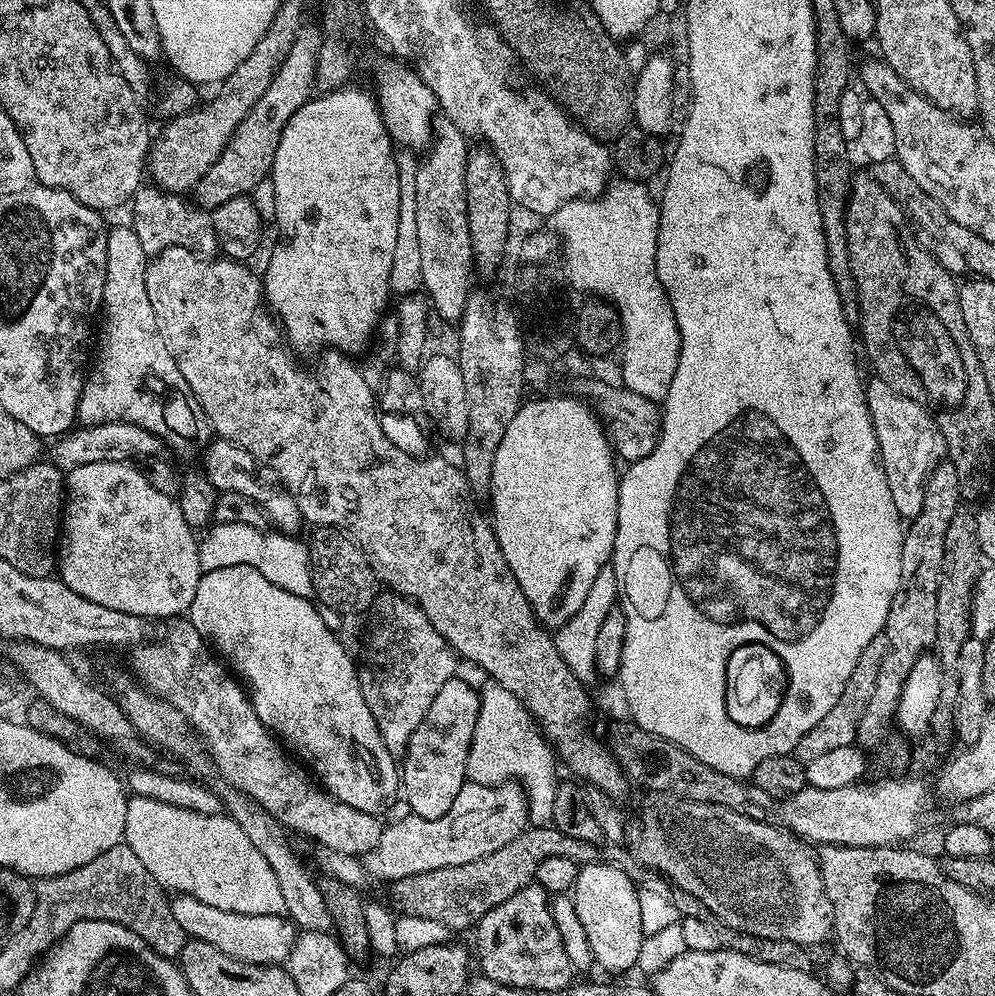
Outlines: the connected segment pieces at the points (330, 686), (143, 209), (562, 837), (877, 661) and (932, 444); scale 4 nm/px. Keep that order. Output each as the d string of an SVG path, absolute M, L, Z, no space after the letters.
M222 566L201 575L186 619L227 661L231 671L242 678L250 693L254 714L258 714L262 726L268 728L301 765L310 769L324 791L338 802L354 806L354 810L380 814L401 791L402 772L397 757L386 750L374 714L370 714L370 706L366 706L366 698L362 698L357 661L352 661L351 654L328 629L319 611L321 609L309 597L290 594L274 586L274 582L266 582L254 566Z
M142 186L132 197L132 220L130 227L138 234L138 242L142 242L142 250L150 258L167 248L189 248L205 258L217 255L218 241L212 225L212 217L205 209L195 203L187 204L183 195L164 192L155 186Z
M529 826L522 834L518 834L502 850L494 850L494 854L486 854L474 862L466 862L462 866L446 866L442 870L426 870L426 874L410 874L410 878L391 881L391 907L401 916L414 918L430 918L453 933L475 929L480 920L494 906L502 906L506 898L514 898L518 890L533 883L538 870L538 862L545 858L570 858L578 865L598 864L605 859L600 844L581 842L578 838L570 838L570 834L562 834L554 826L535 828Z
M882 634L862 650L862 658L858 658L858 666L854 666L854 671L850 673L850 678L846 682L846 690L838 702L834 702L834 707L830 709L830 714L810 730L810 734L802 736L802 742L798 742L795 750L795 757L801 762L807 762L814 758L821 757L830 750L842 750L842 746L853 746L857 743L856 731L860 725L862 714L870 702L870 696L874 694L874 686L878 686L878 672L882 662L888 653L888 639Z
M879 378L869 379L866 384L868 413L874 426L874 434L880 447L880 465L884 468L886 482L890 486L890 498L898 506L902 518L917 516L922 510L922 498L928 476L946 456L942 430L934 418L918 402L898 394L894 386Z

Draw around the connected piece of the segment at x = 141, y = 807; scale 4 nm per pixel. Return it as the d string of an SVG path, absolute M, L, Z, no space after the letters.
M133 795L126 810L126 826L124 827L123 843L138 854L142 866L150 870L150 874L161 888L171 890L182 896L193 896L206 906L218 906L222 910L230 910L238 914L268 914L278 916L284 912L282 890L278 890L278 878L274 878L274 870L270 870L270 862L258 854L254 842L246 838L246 834L234 822L231 816L221 814L210 816L195 813L179 806L167 805L166 802L155 801Z

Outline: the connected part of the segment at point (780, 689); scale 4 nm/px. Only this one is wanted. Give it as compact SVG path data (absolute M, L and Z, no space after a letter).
M741 638L739 644L728 648L723 665L723 679L719 685L722 690L725 715L730 718L730 722L737 722L737 727L749 732L765 732L767 728L772 728L772 720L776 720L776 716L780 715L780 708L784 708L788 703L791 678L794 677L794 670L790 664L790 660L785 659L778 646L773 646L771 642Z

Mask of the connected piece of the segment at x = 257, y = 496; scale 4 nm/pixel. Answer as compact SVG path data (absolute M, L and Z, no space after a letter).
M213 439L203 453L203 475L220 492L237 492L246 498L250 498L264 511L269 525L281 534L296 534L300 527L305 527L306 521L298 510L298 502L285 490L283 484L276 478L276 473L271 472L262 462L254 458L242 446L231 444L228 440Z

